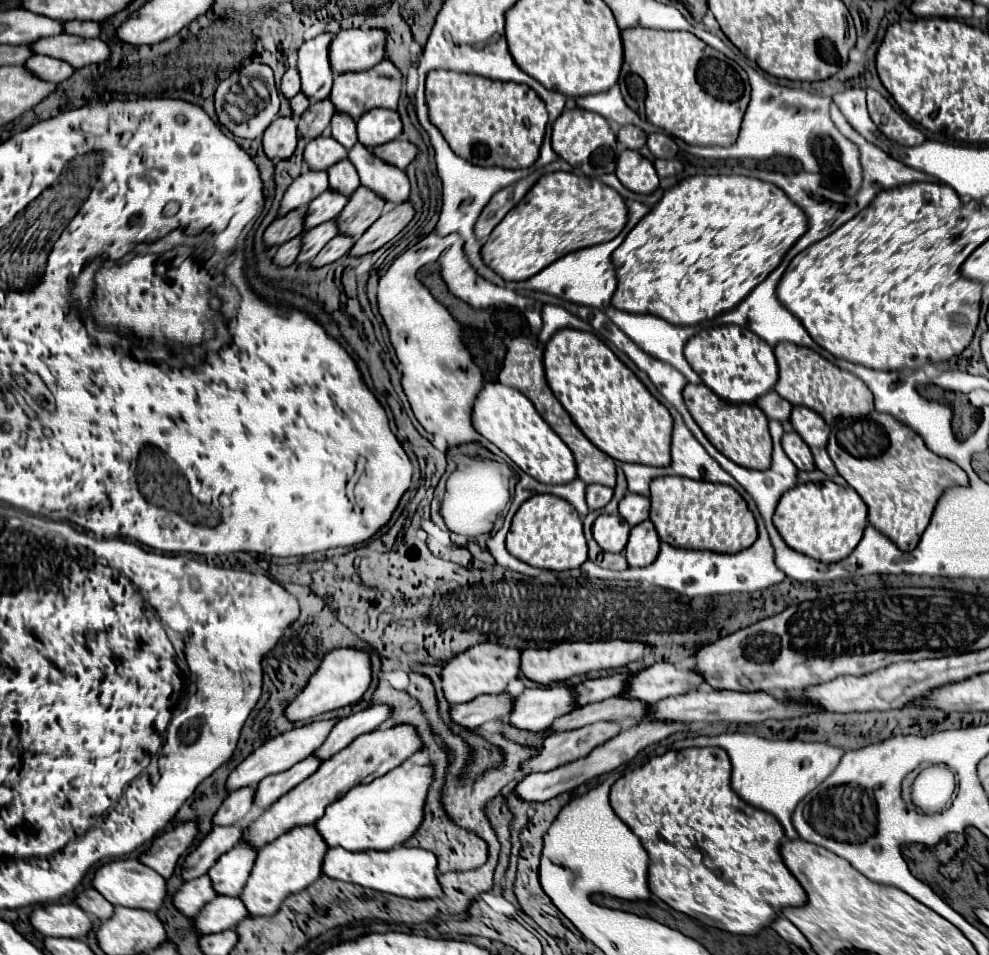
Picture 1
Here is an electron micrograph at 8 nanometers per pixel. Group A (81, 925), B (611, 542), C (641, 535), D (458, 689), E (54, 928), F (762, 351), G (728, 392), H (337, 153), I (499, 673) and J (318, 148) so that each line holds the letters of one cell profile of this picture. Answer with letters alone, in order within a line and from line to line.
A E
B
C
D I
F G
H J

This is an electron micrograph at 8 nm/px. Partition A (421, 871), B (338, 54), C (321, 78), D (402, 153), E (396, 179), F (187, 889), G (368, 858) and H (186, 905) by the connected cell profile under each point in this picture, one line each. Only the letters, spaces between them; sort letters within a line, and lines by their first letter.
A G
B
C
D
E
F H

